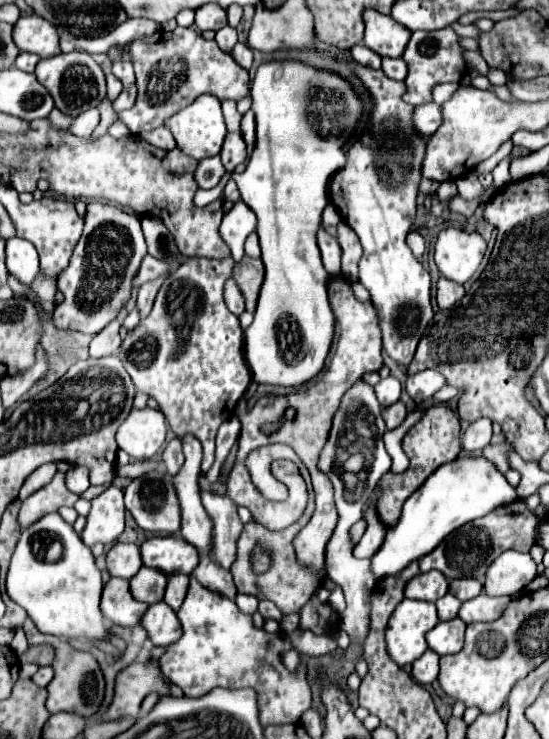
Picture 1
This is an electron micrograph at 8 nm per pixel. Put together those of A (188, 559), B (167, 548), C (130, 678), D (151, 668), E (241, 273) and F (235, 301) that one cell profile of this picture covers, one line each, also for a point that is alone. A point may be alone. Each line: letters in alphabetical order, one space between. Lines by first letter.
A B
C D
E
F

